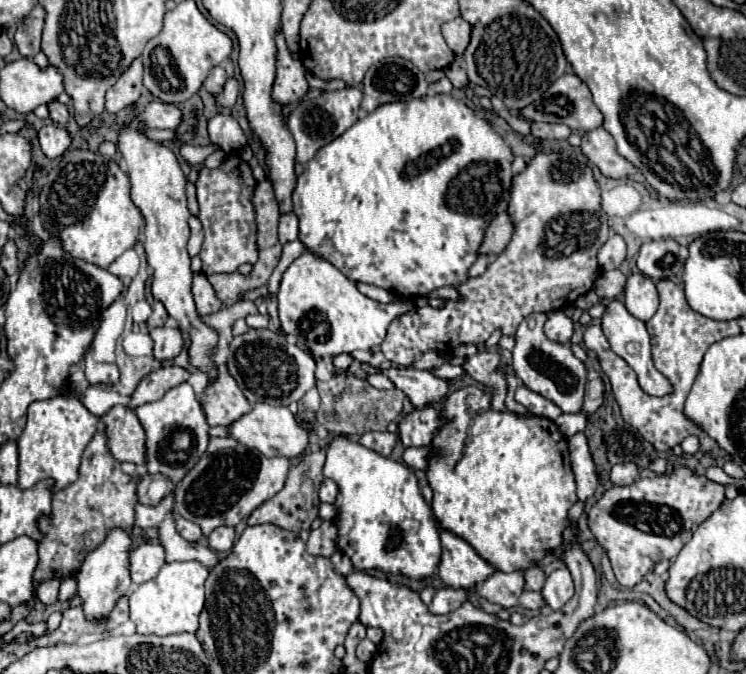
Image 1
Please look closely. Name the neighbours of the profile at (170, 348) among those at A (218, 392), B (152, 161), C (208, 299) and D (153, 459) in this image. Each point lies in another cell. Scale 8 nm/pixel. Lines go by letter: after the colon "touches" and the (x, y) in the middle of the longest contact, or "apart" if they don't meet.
A: apart
B: touches (181, 333)
C: apart
D: apart

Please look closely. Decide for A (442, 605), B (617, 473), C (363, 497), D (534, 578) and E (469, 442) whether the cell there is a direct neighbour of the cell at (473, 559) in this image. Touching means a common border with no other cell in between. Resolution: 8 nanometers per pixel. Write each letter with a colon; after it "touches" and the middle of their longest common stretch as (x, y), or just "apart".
A: touches (456, 588)
B: apart
C: touches (441, 549)
D: apart
E: touches (470, 546)

